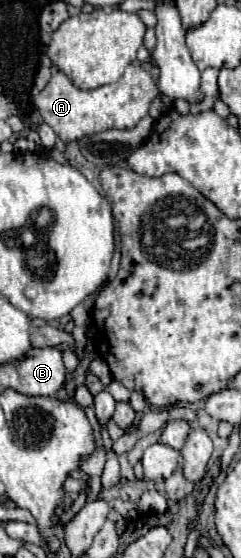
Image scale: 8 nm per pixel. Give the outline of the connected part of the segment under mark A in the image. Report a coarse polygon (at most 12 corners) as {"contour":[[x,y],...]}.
{"contour":[[129,65],[109,85],[81,91],[53,73],[33,95],[65,141],[133,129],[159,93]]}

